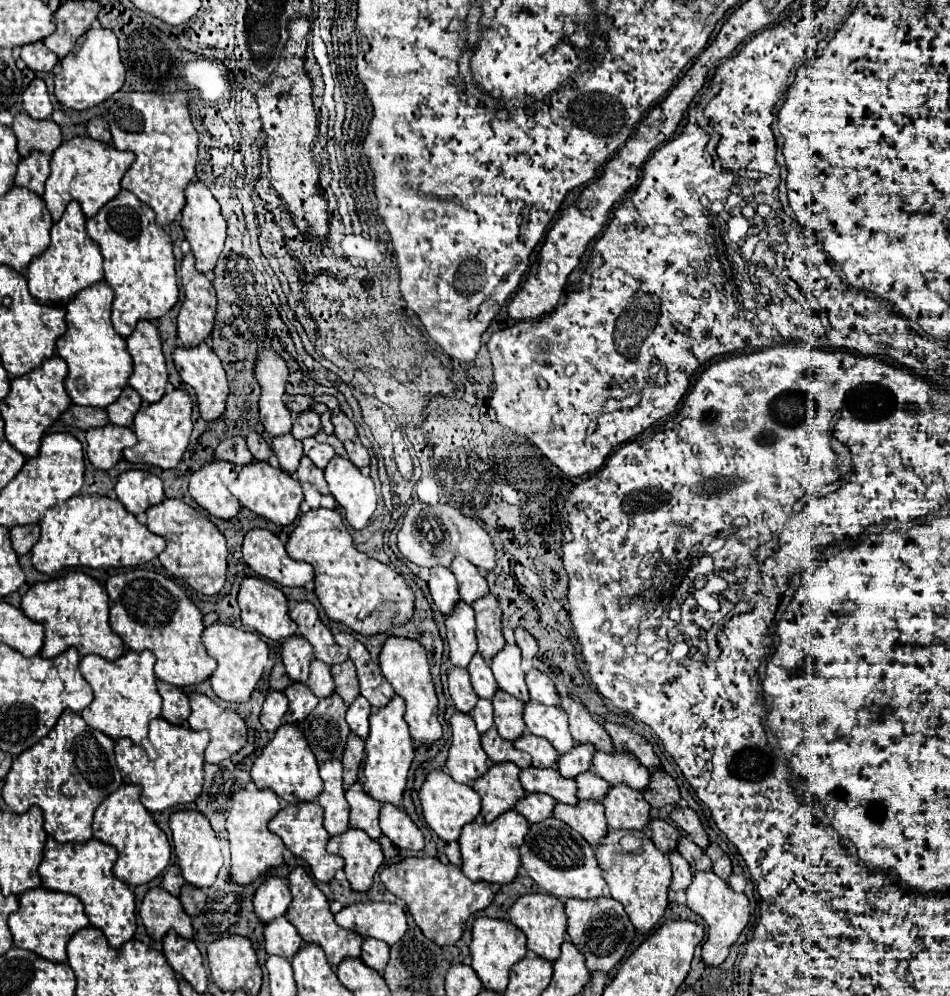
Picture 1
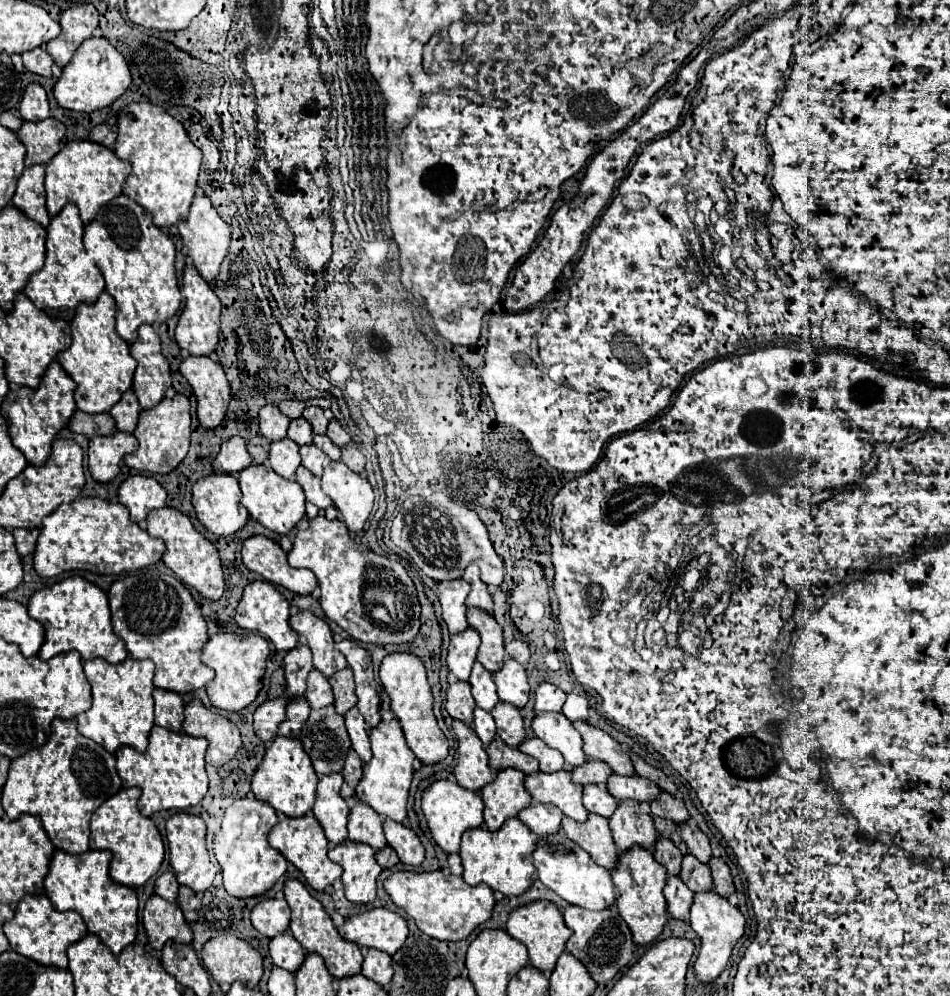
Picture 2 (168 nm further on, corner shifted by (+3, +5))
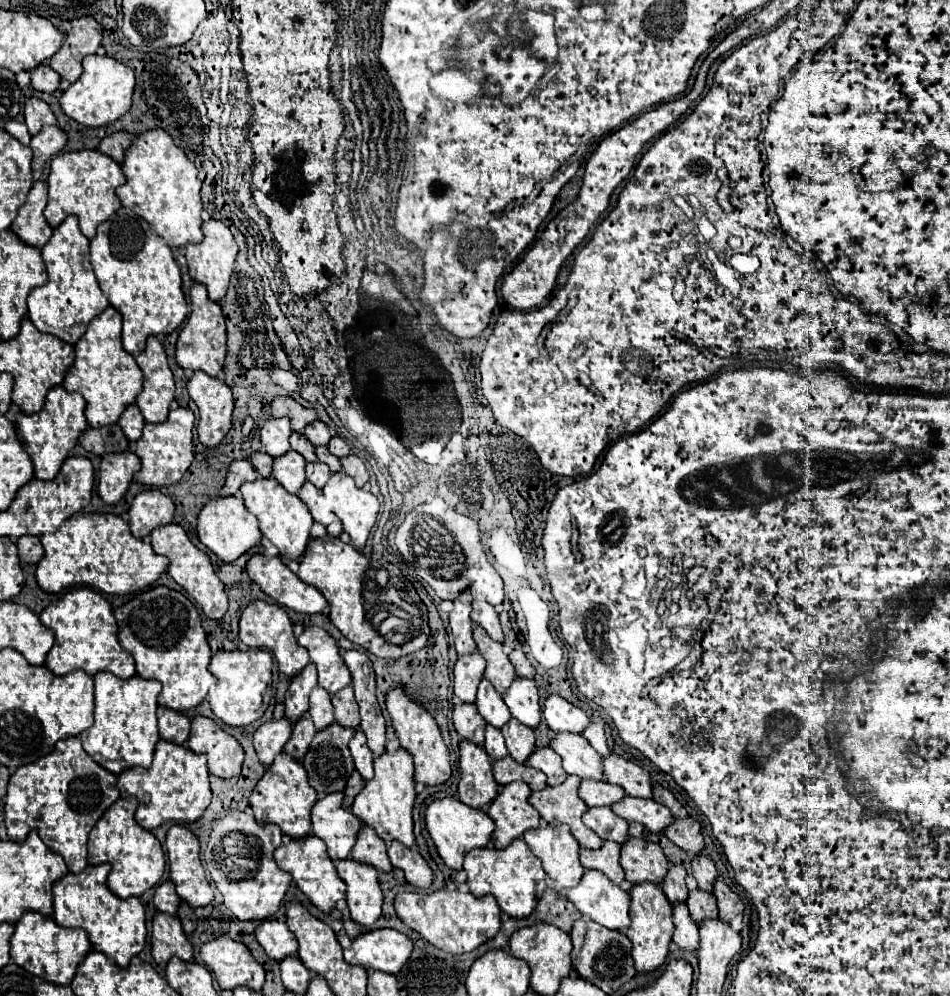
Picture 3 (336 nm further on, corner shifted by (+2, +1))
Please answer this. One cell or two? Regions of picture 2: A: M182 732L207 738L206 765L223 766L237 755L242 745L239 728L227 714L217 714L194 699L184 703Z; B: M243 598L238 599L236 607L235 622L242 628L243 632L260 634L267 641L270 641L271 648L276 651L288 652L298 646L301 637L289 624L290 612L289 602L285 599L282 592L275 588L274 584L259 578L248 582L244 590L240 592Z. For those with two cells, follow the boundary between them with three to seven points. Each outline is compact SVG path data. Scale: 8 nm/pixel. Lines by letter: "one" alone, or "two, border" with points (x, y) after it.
A: one
B: one

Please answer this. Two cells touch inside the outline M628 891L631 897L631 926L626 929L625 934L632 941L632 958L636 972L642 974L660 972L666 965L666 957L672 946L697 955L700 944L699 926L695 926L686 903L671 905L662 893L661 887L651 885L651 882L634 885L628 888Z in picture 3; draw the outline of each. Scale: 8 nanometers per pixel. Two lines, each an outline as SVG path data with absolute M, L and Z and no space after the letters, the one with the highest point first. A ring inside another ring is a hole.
M643 882L628 888L630 903L631 926L626 929L625 934L632 941L632 958L636 972L656 974L666 965L669 949L672 947L673 932L673 905L671 905L661 887L651 885L651 882Z
M686 903L673 905L673 922L675 930L672 946L697 955L700 944L699 926L695 926Z

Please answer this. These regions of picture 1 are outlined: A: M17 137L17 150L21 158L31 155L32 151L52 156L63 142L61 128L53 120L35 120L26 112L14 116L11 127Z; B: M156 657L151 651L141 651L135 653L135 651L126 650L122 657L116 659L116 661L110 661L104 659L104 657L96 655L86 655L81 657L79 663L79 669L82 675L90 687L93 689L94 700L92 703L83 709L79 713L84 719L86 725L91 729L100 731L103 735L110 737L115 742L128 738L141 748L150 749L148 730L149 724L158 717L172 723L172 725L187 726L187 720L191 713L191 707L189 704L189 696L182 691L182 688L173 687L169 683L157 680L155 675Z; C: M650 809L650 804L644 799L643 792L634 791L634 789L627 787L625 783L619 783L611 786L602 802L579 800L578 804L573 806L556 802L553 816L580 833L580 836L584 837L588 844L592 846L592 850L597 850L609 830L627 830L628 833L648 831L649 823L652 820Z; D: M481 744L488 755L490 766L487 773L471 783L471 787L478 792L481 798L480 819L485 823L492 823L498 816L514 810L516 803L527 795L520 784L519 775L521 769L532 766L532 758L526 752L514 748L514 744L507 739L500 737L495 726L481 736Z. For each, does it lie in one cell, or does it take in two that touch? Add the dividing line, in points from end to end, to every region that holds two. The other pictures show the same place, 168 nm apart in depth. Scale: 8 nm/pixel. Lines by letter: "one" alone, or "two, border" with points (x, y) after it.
A: one
B: two, border (157, 680), (155, 683), (156, 689), (161, 699), (159, 716)
C: two, border (601, 802), (605, 816), (609, 829)
D: two, border (490, 765), (511, 761), (520, 770)

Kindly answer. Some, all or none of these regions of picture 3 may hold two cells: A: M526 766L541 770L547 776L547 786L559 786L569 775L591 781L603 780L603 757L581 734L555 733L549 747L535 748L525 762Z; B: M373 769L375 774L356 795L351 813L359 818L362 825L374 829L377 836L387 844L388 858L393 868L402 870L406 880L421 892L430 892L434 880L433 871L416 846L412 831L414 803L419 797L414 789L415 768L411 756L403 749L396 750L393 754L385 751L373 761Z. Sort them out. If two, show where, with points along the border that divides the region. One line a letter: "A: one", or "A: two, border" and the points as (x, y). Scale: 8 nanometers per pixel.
A: two, border (549, 746), (558, 754), (561, 767), (569, 774)
B: two, border (387, 845), (395, 840), (408, 847), (415, 845)

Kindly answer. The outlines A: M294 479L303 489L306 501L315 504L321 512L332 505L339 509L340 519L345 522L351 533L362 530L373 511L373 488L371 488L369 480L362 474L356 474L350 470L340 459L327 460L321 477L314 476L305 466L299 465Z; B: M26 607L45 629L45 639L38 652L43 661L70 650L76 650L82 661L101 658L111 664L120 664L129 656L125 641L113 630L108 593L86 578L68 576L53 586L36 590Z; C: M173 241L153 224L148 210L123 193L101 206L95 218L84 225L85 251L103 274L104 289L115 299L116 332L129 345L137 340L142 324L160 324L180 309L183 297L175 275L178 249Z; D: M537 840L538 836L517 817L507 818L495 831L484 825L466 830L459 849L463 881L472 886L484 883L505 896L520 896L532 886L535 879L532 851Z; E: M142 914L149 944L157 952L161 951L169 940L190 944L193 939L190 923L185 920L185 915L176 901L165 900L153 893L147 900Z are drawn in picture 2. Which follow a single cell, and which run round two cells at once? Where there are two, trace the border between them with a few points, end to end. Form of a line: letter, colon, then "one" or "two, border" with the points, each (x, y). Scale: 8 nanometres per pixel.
A: two, border (320, 477), (320, 486), (333, 504)
B: one
C: one
D: one
E: one

